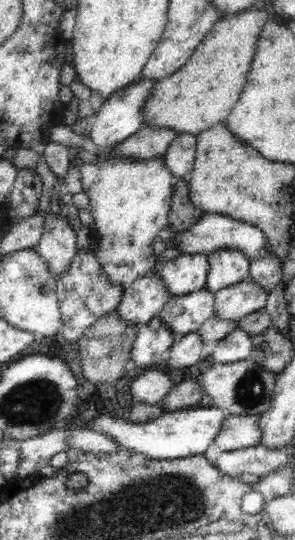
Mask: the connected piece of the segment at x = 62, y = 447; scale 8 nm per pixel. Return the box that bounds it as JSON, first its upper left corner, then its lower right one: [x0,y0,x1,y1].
[16,429,70,478]

